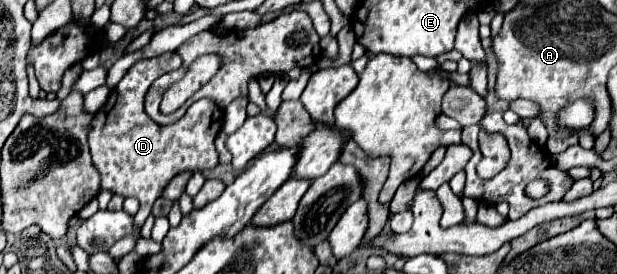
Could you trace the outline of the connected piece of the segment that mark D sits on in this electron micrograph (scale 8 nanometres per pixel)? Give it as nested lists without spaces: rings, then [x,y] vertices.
[[[178,50],[172,52],[164,52],[160,56],[154,58],[144,58],[140,62],[136,62],[126,76],[120,80],[120,84],[110,92],[108,102],[104,104],[104,108],[100,108],[96,112],[96,120],[92,122],[92,132],[88,134],[88,142],[90,142],[90,154],[92,154],[92,162],[96,164],[100,176],[102,176],[102,190],[112,190],[114,194],[120,196],[136,196],[140,200],[140,207],[134,216],[134,221],[138,228],[142,228],[144,222],[150,216],[154,200],[162,194],[164,186],[182,170],[210,170],[218,164],[218,152],[214,148],[214,138],[222,128],[222,110],[216,108],[216,104],[212,104],[212,100],[202,98],[196,100],[186,114],[170,124],[170,126],[160,126],[156,124],[146,112],[144,112],[144,96],[150,88],[150,84],[160,78],[162,74],[180,68],[182,58],[178,54]]]

